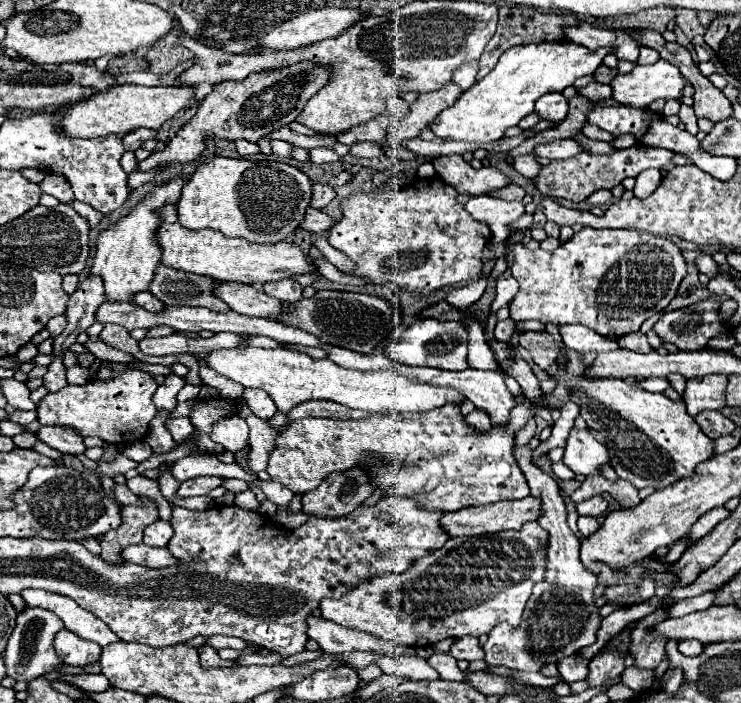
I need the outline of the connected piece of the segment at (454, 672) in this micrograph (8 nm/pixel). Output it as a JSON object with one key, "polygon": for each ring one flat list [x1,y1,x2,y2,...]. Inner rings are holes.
{"polygon":[[443,659,443,663,429,663,445,680,455,680,455,682,463,682,465,672,461,672,457,666,457,660]]}

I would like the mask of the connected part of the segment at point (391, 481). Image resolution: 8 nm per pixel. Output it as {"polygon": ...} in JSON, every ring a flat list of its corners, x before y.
{"polygon":[[447,404,443,408,407,414,407,416,381,412,363,420,331,420,331,418,297,420,295,424,287,426,279,436,269,456,267,472,271,474,273,482,287,486,295,494,305,494,307,490,317,488,323,482,323,478,331,472,343,472,351,466,363,466,373,476,375,488,383,490,383,496,387,494,409,496,429,512,433,510,455,512,461,508,483,506,499,500,519,500,529,494,529,488,527,488,527,480,523,480,523,472,519,472,519,466,511,456,511,448,513,448,513,434,525,426,529,416,533,416,533,410,517,404,515,412,511,412,511,428,491,428,487,436,479,436,471,426,467,426,455,404]]}

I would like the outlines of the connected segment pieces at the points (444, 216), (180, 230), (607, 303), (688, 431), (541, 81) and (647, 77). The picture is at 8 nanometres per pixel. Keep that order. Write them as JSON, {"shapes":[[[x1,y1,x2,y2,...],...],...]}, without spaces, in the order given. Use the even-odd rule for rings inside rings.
{"shapes":[[[423,178,399,190,355,192,341,202,341,208,343,218,331,228,329,244,345,252,357,264,355,276,367,276,377,286,395,282,405,290,421,294,457,282,471,282,481,276,483,248,489,244,489,236,481,232,481,224,457,200,457,190,443,180]],[[165,206,159,212,159,216,163,218,163,224,157,234,157,240,163,248,161,262,171,268,203,274,219,282,223,280,223,282,241,282,241,284,265,284,271,280,273,282,285,280,317,270,313,258,293,242,281,240,277,244,255,244,245,238,227,238,213,228,189,230,179,224,175,206]],[[583,228,569,242,563,242,555,252,545,252,541,248,527,250,521,242,507,240,505,246,513,252,515,260,511,266,511,276,519,282,519,292,509,304,511,318,515,322,541,320,543,324,583,324,597,334,619,340,621,336,641,328,649,310,665,310,675,298,681,280,687,274,687,264,681,250,663,236,653,236,637,230,595,230]],[[529,332,529,336,525,334,525,338,521,338,521,346,531,352,533,362,541,370,545,370,559,384,563,382,567,388,571,388,571,402,579,404,581,416,585,418,589,428,599,430,599,432,605,430,603,438,605,438,605,446,609,450,609,462,615,468,619,478,629,480,637,488,653,486,655,490,659,490,659,488,665,488,665,486,669,486,669,484,673,484,681,478,689,478,695,472,695,466,699,462,711,458,713,440,707,434,703,434,703,430,693,420,693,416,687,414,683,400,679,400,679,402,669,400,665,394,647,392,639,384,627,384,619,378,589,378,587,376,589,364,583,362,583,356,579,352,573,352,573,350,565,348,565,344,555,342,549,332],[561,352,567,354,567,360,565,360,565,364,559,366,557,358,559,358]],[[541,42,541,44,521,44,511,46,503,52,497,66,483,76,473,88,469,88,451,108,447,108,429,126,439,138,465,140,465,142,495,142,503,138,509,126,519,124,521,118,533,112,533,104,551,92,563,92,577,78,593,74,601,66,603,58,611,54,613,48,589,50,575,42]],[[659,60,651,66,635,66,629,74,617,74,611,82,613,100,629,108,647,108,657,98,681,98,685,78,681,72]]]}

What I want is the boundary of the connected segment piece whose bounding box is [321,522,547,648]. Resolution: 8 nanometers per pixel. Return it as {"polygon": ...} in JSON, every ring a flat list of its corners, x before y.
{"polygon":[[525,524,519,532,507,530,501,534,473,536,473,538,449,538,445,548,417,560,411,570,399,576,375,576,365,580,339,600,321,600,321,614,325,620,341,624,345,628,371,632,381,640,399,640,407,646,431,646,445,638,459,636,481,636,489,634,499,622,509,622,511,626,521,622,525,602,531,596,535,582,543,580,545,574,545,544,547,532,539,524]]}

